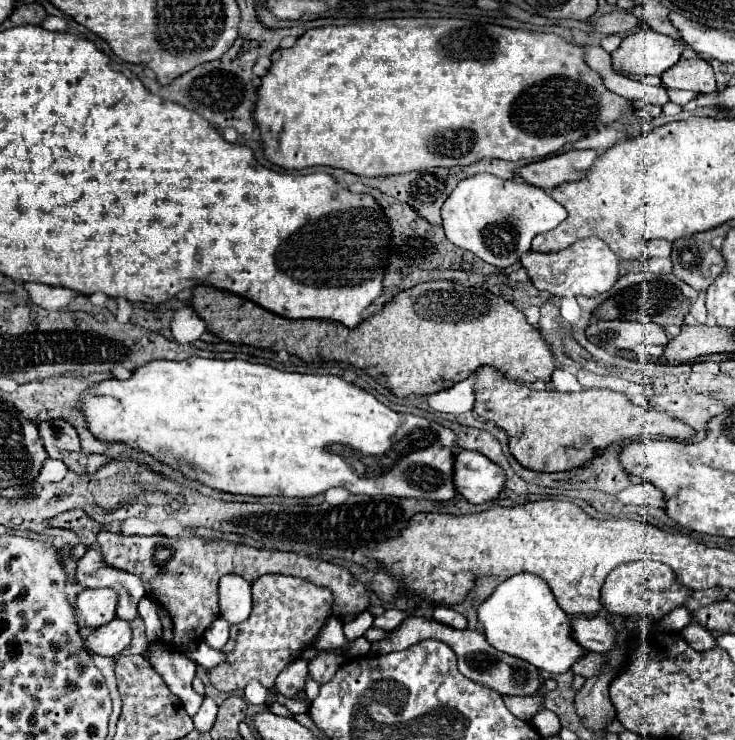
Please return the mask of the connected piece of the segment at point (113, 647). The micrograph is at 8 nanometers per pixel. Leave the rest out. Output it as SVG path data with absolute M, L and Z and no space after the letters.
M115 618L105 626L99 626L87 640L85 648L99 656L119 656L131 644L131 624Z

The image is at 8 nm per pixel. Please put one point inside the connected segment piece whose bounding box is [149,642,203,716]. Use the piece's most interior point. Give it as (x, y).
(178, 671)

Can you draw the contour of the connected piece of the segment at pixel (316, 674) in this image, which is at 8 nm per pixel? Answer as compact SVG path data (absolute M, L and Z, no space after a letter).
M319 654L313 660L309 660L309 674L313 676L313 680L317 680L319 684L327 682L329 678L333 678L333 674L337 672L337 668L345 662L345 658L341 654Z

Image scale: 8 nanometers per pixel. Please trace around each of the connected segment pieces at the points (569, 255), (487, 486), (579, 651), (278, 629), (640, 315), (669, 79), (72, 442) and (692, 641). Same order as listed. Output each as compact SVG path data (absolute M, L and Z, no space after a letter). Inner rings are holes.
M581 238L569 248L553 254L541 254L541 252L527 252L521 256L521 264L527 270L533 286L537 290L547 290L549 294L557 298L565 296L587 296L595 298L603 292L611 290L613 284L619 280L619 256L599 238Z
M457 448L457 470L453 480L457 482L459 494L463 494L473 504L483 504L497 500L507 476L505 470L485 458L485 454Z
M519 574L497 584L493 594L477 608L479 624L489 640L501 652L523 658L549 674L561 674L579 660L585 650L571 638L569 616L557 606L549 586L533 574Z
M261 576L251 588L253 614L245 622L231 626L231 638L223 646L227 662L211 668L211 684L223 692L243 690L249 680L259 680L263 686L271 688L277 674L299 658L301 650L315 640L329 618L331 592L311 586L301 578ZM295 600L303 600L303 604L297 604Z
M653 274L653 278L639 278L637 284L631 284L611 298L607 298L593 314L599 320L641 320L641 322L655 322L659 326L683 326L685 316L691 310L691 300L681 294L681 290L665 278L675 278L671 274Z
M683 58L673 66L673 70L667 70L663 76L663 86L667 88L679 88L679 90L691 90L697 94L711 94L717 90L715 86L715 72L713 66L705 58Z
M47 420L39 424L39 436L45 444L45 450L51 458L63 460L69 470L79 472L81 466L77 464L77 454L81 450L77 430L65 420Z
M689 624L687 628L683 628L681 630L681 636L689 642L689 646L693 646L695 650L709 650L709 648L715 648L717 646L717 636L709 630L709 628L705 628L705 626L701 626L701 624Z

